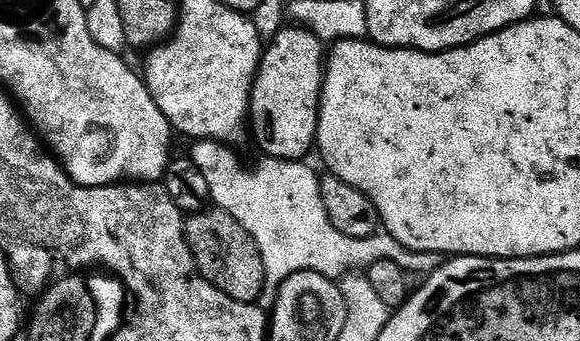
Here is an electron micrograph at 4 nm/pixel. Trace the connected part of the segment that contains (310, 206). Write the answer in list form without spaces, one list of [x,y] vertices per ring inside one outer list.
[[[198,140],[192,145],[193,153],[191,159],[198,168],[199,173],[207,178],[207,185],[212,196],[212,203],[218,209],[231,214],[251,238],[259,246],[259,254],[263,258],[265,267],[265,291],[261,294],[259,301],[261,309],[267,314],[272,313],[273,304],[277,300],[277,290],[291,274],[300,272],[318,272],[329,277],[330,281],[337,282],[348,272],[353,272],[356,268],[367,270],[375,262],[386,260],[395,262],[397,266],[403,266],[403,270],[410,274],[428,274],[441,267],[443,257],[440,252],[412,252],[407,250],[395,238],[391,238],[388,232],[382,230],[371,238],[347,238],[347,234],[339,234],[335,226],[331,226],[331,218],[327,218],[327,210],[323,206],[323,194],[321,193],[321,176],[313,173],[308,168],[308,163],[299,160],[274,160],[272,158],[262,159],[262,164],[257,164],[254,168],[244,168],[241,160],[236,156],[234,149],[230,145],[220,143],[216,140]]]

